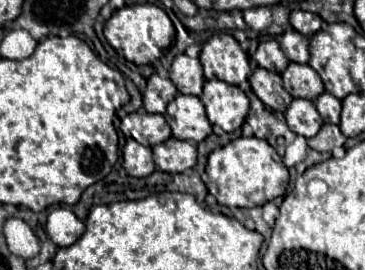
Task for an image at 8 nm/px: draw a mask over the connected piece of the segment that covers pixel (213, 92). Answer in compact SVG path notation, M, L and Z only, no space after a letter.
M211 79L205 83L201 101L207 109L211 125L219 125L223 131L237 131L245 123L249 99L239 87Z

